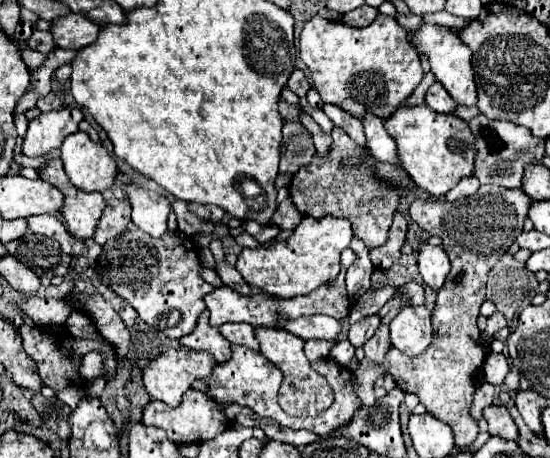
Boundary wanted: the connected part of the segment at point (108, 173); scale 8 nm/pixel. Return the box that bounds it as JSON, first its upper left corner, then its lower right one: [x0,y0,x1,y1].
[61,132,117,192]

